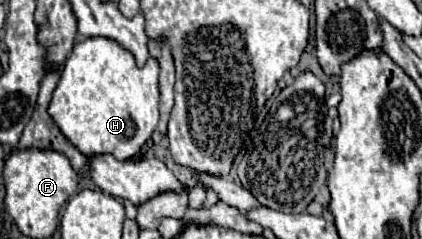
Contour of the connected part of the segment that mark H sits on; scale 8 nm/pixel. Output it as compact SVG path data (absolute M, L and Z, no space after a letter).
M84 39L74 45L72 53L68 55L60 71L60 81L52 93L48 113L60 127L64 137L86 157L110 153L116 159L126 161L140 151L140 147L150 139L158 125L158 71L158 61L152 57L148 59L146 67L138 69L134 55L112 39Z

